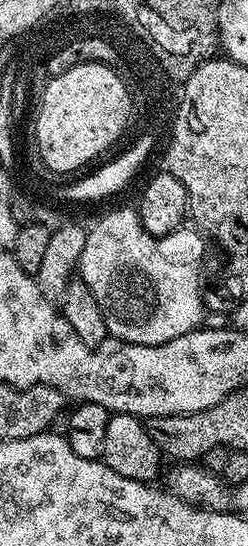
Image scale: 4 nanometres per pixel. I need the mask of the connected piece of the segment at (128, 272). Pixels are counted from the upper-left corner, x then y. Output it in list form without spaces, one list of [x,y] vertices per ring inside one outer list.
[[[133,206],[108,212],[94,228],[91,226],[86,232],[84,253],[78,262],[80,277],[96,296],[110,335],[123,343],[160,345],[203,326],[202,315],[207,314],[202,291],[204,271],[182,271],[182,267],[170,265],[156,249],[159,241],[160,235],[148,233],[148,229],[142,227],[142,219]]]

